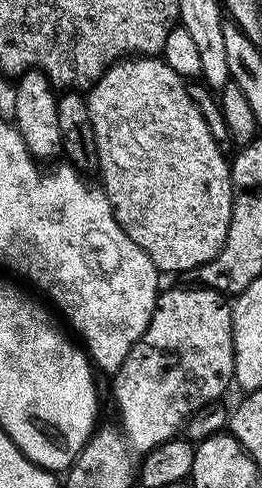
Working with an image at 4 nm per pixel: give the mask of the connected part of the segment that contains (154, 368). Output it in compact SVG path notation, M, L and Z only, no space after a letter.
M200 285L181 286L178 290L162 289L157 295L157 307L151 316L149 326L143 332L143 336L131 348L131 352L127 356L127 360L123 360L123 364L112 375L113 378L113 398L117 401L117 410L121 413L121 422L125 425L125 434L129 437L129 446L133 450L141 450L140 452L148 452L157 446L164 444L165 441L171 441L182 433L183 427L188 423L194 414L201 413L202 410L212 407L225 394L229 382L234 381L233 377L233 311L230 303L226 301L222 295L215 290L206 290Z

